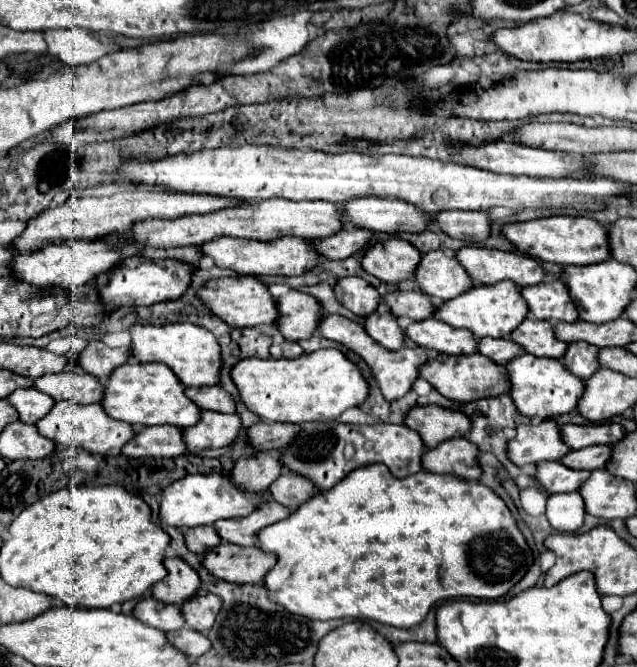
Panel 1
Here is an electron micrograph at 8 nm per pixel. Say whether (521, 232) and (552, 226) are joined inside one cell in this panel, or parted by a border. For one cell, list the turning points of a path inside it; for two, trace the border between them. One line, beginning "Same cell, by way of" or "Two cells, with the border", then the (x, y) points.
Same cell, by way of (536, 227)

